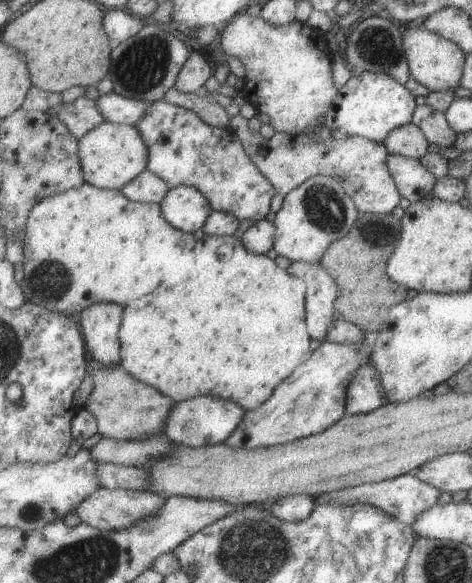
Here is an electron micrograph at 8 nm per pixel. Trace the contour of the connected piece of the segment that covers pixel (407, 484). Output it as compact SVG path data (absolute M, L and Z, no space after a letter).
M412 472L405 473L394 479L387 479L378 483L365 483L356 487L347 487L341 490L331 491L324 495L317 495L316 501L319 505L336 504L336 505L356 505L366 504L379 507L381 510L388 512L391 516L397 517L403 524L409 525L419 514L428 510L437 503L437 497L440 489L435 488L429 483L420 481Z

